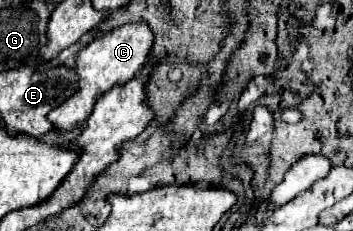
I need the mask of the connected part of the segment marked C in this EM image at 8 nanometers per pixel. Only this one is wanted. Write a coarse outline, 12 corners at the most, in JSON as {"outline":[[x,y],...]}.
{"outline":[[146,23],[86,45],[78,89],[50,115],[56,133],[84,123],[94,101],[148,61]]}

